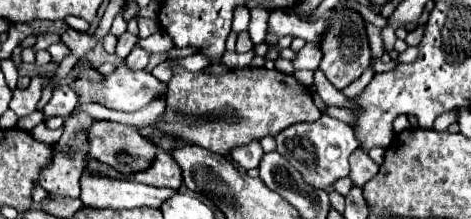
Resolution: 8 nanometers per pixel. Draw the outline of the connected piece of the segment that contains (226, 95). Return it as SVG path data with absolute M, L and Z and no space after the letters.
M173 67L173 73L173 79L167 83L167 113L157 127L173 135L175 141L203 145L219 155L229 155L231 147L275 135L293 123L317 121L321 117L309 89L293 75L275 69L245 67L231 69L225 75L207 75Z

